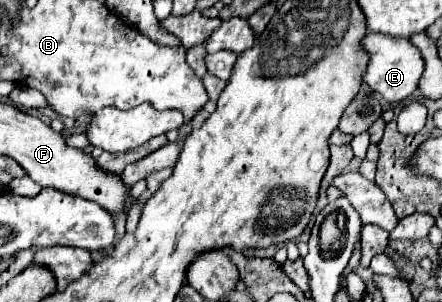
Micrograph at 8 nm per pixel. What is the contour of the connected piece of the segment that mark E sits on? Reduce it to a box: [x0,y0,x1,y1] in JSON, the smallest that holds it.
[363,33,425,103]

